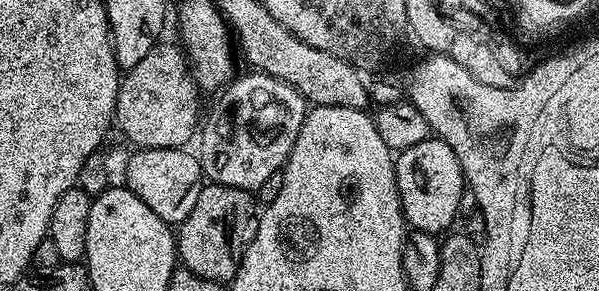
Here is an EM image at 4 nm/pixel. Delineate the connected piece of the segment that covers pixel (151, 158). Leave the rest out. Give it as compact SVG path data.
M185 148L181 149L139 149L126 161L125 188L131 189L137 197L148 203L149 209L156 211L171 227L181 225L192 212L196 198L200 196L204 184L202 163Z

